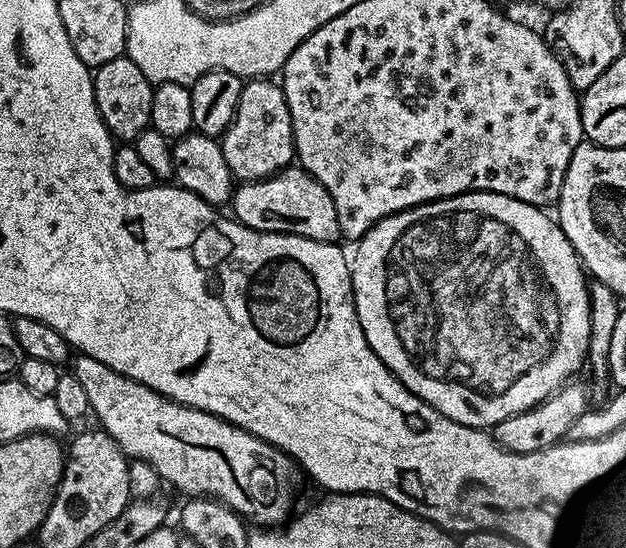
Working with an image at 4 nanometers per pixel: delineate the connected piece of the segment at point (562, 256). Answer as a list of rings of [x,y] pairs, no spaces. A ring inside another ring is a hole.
[[[467,192],[461,196],[451,196],[445,200],[435,200],[429,204],[419,204],[405,212],[394,214],[390,218],[382,218],[382,222],[378,222],[371,230],[358,241],[355,245],[356,260],[351,261],[352,269],[352,293],[354,294],[354,302],[356,303],[356,313],[358,314],[358,322],[362,326],[362,330],[366,334],[366,342],[370,342],[370,346],[374,350],[374,354],[378,354],[380,361],[387,366],[393,374],[396,375],[406,386],[406,390],[410,390],[418,398],[422,398],[422,402],[426,402],[430,406],[434,406],[434,410],[438,410],[442,414],[446,414],[446,418],[450,418],[454,422],[462,422],[462,426],[470,426],[471,428],[483,428],[491,430],[495,424],[502,422],[502,418],[510,418],[514,414],[522,414],[526,410],[530,410],[534,406],[538,406],[548,396],[561,388],[562,385],[569,383],[573,379],[572,376],[581,367],[585,367],[588,358],[588,343],[590,342],[590,298],[588,297],[589,281],[586,279],[585,269],[580,262],[580,255],[574,250],[574,246],[566,238],[566,234],[561,230],[559,223],[555,219],[552,220],[547,216],[543,207],[527,204],[518,198],[510,198],[506,194],[494,194],[493,192]],[[394,240],[402,240],[396,248],[394,254],[394,262],[392,262],[392,248],[389,245]],[[406,240],[412,240],[412,248],[406,248]]]

